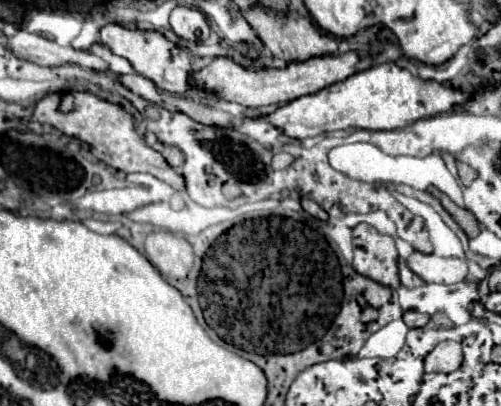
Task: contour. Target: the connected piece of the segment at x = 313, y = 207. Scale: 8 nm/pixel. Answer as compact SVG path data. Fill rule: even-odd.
M304 199L304 201L302 201L302 209L304 209L306 213L310 213L312 217L320 219L320 221L328 221L328 213L326 213L316 201L312 201L312 199Z

